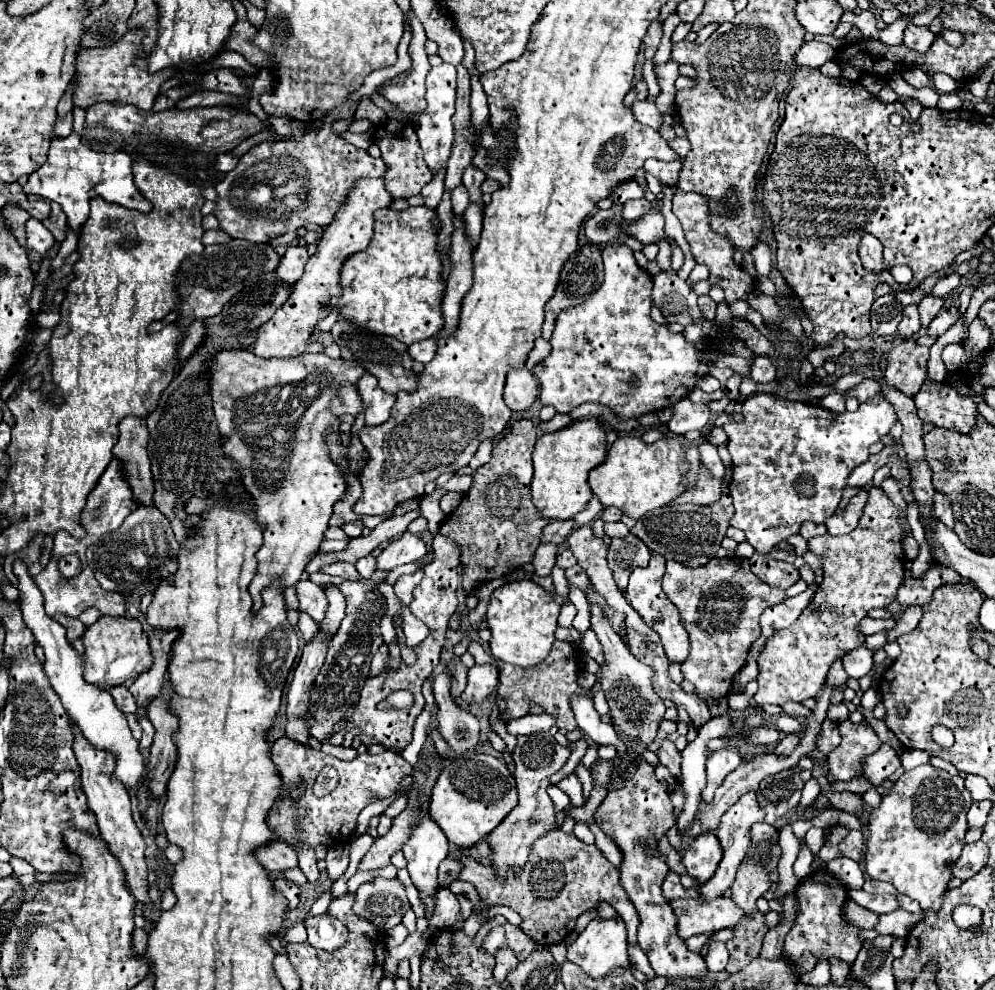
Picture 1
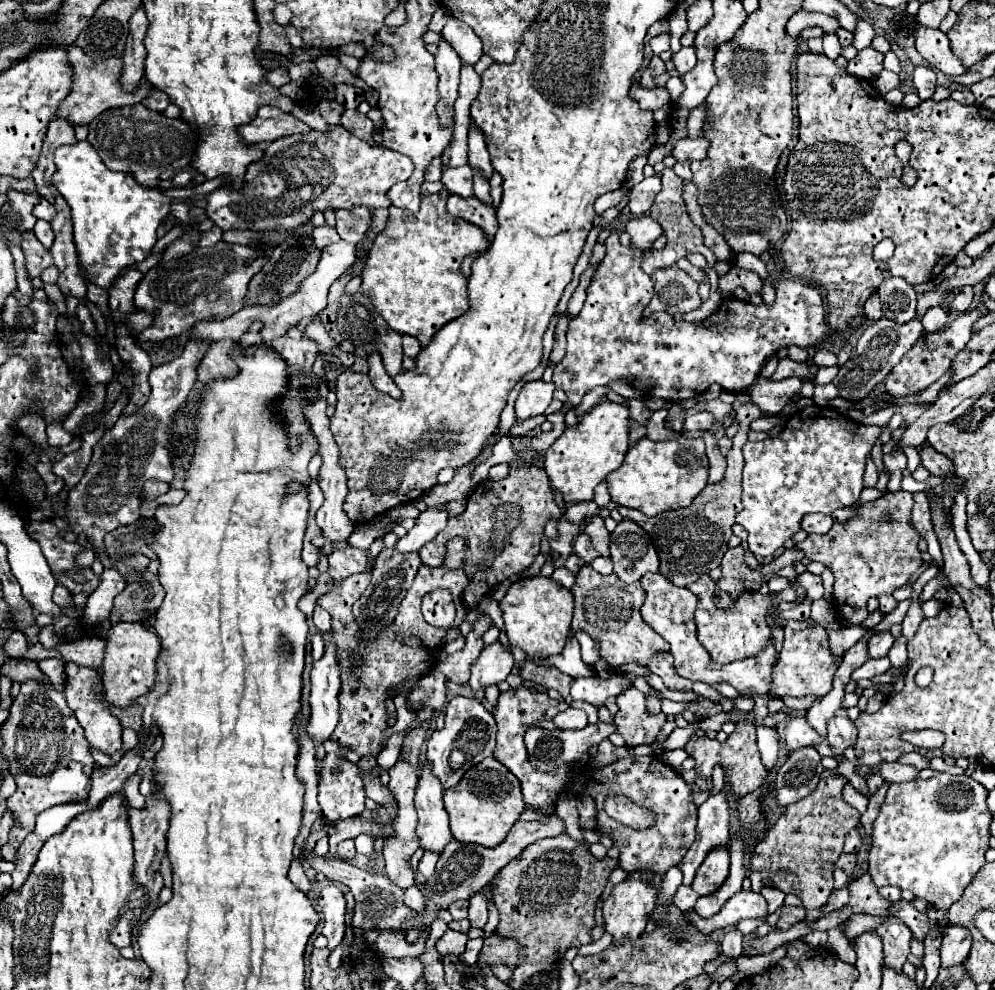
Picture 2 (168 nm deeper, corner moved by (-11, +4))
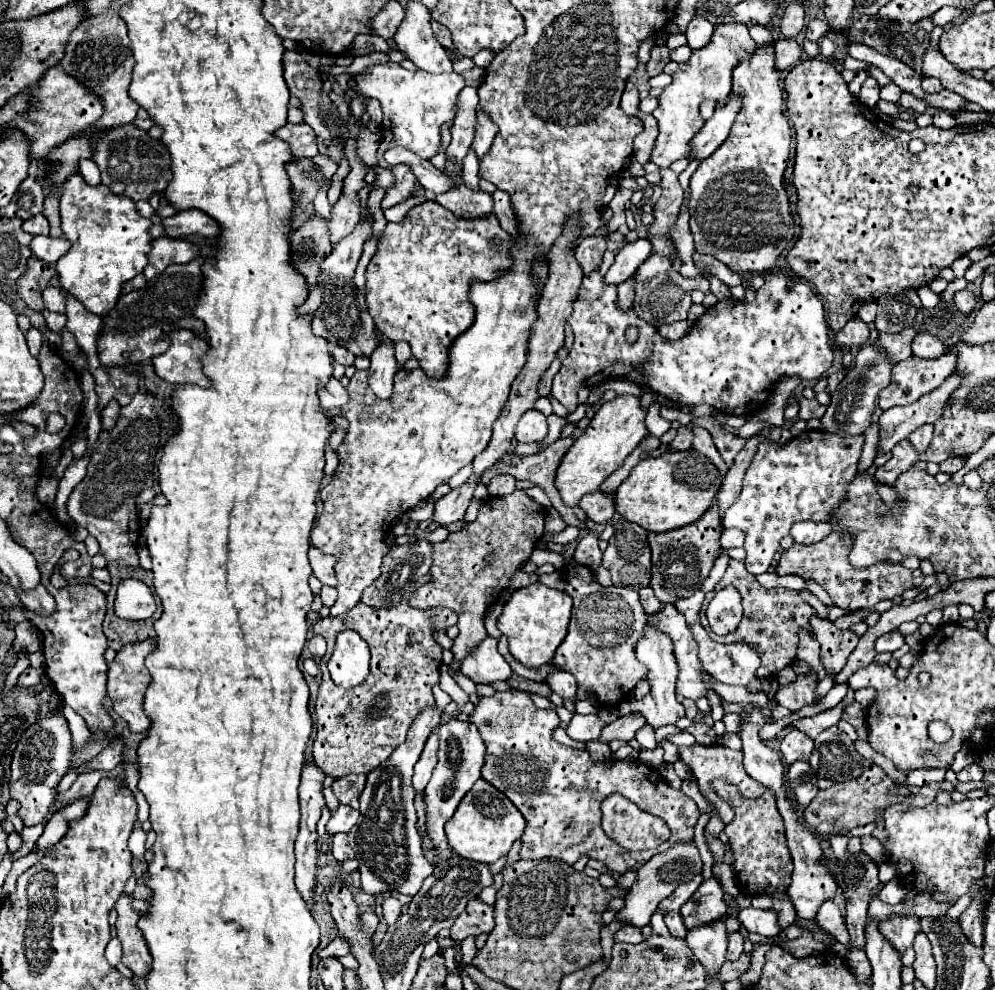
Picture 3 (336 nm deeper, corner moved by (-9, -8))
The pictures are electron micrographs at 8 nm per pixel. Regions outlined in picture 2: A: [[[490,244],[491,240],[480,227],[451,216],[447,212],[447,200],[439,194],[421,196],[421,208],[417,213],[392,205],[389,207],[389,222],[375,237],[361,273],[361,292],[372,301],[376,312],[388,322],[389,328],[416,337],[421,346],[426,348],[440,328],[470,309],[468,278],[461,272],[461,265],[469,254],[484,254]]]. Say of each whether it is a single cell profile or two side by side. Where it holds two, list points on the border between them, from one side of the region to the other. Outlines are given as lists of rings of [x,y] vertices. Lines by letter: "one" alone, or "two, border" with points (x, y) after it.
A: one

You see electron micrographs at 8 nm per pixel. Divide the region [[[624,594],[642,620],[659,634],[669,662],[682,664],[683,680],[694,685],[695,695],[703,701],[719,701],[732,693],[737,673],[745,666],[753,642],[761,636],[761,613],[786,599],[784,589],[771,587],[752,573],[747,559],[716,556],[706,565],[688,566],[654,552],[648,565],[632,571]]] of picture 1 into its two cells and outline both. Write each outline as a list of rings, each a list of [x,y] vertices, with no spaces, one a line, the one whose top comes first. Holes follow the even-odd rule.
[[[652,552],[648,565],[640,566],[632,571],[624,594],[631,607],[637,611],[638,615],[641,615],[642,620],[645,620],[650,629],[655,630],[659,634],[669,662],[683,664],[690,653],[690,642],[688,633],[683,624],[681,624],[677,607],[671,603],[671,600],[663,592],[662,578],[665,573],[666,558]]]
[[[716,556],[702,566],[666,560],[662,588],[677,607],[688,633],[690,653],[681,665],[683,680],[694,685],[695,695],[703,701],[727,697],[732,693],[737,673],[745,666],[753,642],[761,636],[761,613],[785,600],[785,590],[760,581],[752,573],[750,561],[736,556]]]

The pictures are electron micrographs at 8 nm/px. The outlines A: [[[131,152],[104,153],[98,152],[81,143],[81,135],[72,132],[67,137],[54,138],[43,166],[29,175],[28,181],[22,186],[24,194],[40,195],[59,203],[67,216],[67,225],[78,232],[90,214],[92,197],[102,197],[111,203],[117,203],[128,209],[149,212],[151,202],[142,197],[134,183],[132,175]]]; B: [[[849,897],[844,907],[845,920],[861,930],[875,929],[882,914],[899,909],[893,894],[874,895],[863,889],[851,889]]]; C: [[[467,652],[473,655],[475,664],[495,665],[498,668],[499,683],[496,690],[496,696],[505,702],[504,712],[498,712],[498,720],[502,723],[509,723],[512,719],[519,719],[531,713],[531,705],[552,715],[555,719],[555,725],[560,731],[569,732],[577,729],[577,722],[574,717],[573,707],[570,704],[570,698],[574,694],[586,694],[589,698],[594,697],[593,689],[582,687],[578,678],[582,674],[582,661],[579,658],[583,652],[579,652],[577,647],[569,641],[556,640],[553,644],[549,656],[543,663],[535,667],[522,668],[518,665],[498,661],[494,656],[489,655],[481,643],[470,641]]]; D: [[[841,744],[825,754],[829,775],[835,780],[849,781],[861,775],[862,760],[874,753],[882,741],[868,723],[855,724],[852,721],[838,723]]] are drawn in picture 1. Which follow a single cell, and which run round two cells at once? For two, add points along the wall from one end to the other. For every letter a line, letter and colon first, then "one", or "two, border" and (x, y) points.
A: one
B: two, border (850, 899), (865, 907), (879, 916)
C: one
D: one

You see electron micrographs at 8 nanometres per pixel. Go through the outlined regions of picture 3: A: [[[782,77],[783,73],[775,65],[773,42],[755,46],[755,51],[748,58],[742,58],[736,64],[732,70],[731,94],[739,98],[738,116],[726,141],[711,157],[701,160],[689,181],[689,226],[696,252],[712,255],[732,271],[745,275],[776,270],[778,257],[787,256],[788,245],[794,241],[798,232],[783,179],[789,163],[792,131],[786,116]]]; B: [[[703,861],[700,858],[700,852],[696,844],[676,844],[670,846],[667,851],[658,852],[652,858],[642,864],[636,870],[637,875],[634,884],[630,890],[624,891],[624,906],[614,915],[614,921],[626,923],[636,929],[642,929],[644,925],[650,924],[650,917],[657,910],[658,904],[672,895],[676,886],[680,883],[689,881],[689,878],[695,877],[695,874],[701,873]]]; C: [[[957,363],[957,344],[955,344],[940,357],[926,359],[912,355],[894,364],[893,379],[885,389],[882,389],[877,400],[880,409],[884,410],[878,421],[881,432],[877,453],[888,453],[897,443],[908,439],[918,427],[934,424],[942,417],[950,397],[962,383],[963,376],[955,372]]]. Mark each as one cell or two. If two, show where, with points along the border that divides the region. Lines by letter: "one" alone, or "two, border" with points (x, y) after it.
A: one
B: one
C: two, border (954, 372), (935, 388), (923, 394), (915, 401), (908, 404), (895, 405), (884, 410)

